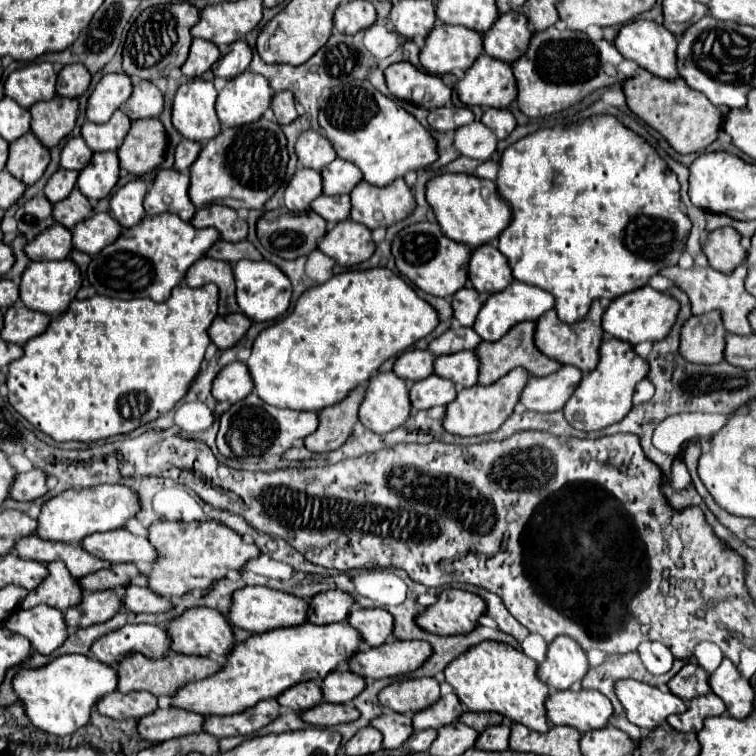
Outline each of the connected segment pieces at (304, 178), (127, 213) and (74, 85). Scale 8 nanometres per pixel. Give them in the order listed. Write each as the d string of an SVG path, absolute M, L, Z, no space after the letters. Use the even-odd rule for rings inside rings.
M298 168L298 172L288 182L284 192L284 204L290 212L306 212L310 204L322 194L322 176L320 172Z
M134 180L122 186L110 200L110 210L112 216L124 226L132 228L138 222L144 220L146 210L144 210L144 198L148 194L148 186L144 180Z
M70 64L64 66L58 74L56 92L60 90L60 96L66 98L78 98L82 96L90 86L90 72L82 64Z

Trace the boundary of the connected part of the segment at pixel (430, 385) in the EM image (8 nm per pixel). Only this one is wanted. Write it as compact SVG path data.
M428 376L426 380L414 382L410 388L410 400L414 410L428 410L434 406L446 406L456 398L456 386L442 376Z

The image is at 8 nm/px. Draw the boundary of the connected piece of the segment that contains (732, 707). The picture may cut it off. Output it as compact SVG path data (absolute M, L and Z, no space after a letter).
M724 658L722 664L710 674L708 682L710 690L726 704L728 716L746 718L754 710L752 686L728 658Z

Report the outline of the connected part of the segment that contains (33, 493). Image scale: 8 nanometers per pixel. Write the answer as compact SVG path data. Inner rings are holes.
M38 468L30 470L30 472L22 472L16 474L12 488L10 488L10 498L20 500L20 502L30 502L36 500L40 496L44 496L48 492L46 488L46 474Z

